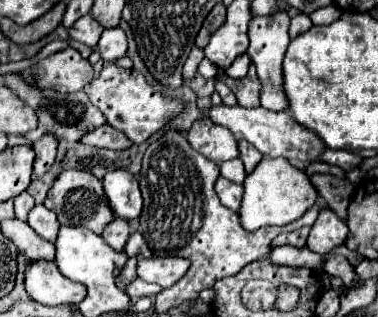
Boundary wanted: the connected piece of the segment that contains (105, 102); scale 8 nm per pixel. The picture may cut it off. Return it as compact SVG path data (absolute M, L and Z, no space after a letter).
M117 65L103 67L99 77L95 77L83 91L89 95L91 103L107 117L107 123L117 131L125 133L133 143L143 143L145 139L149 139L155 131L163 129L165 123L183 109L181 101L169 99L153 91L153 87L145 81L141 73L133 75L133 71L121 69Z

